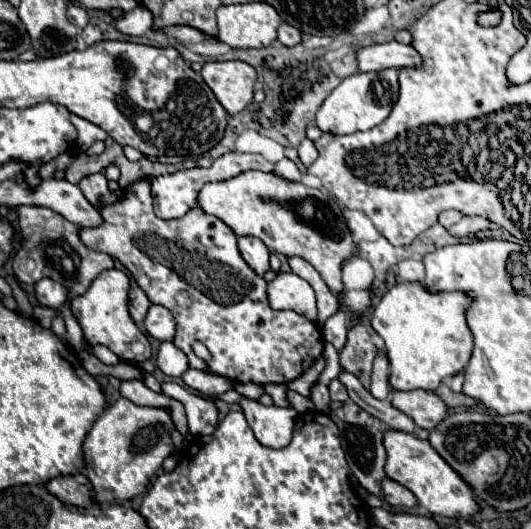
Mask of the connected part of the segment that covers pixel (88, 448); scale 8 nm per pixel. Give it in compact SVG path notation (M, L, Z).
M119 398L95 420L83 444L85 472L93 490L93 500L97 504L113 504L133 500L135 496L143 494L153 474L171 452L173 444L169 412L135 406L127 398Z

